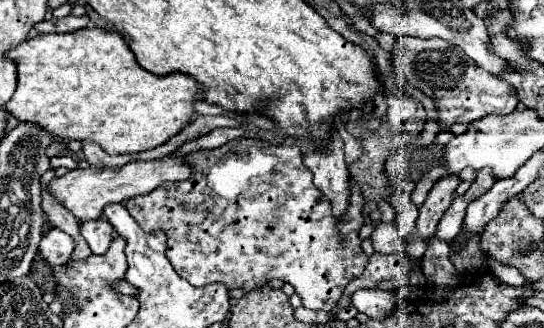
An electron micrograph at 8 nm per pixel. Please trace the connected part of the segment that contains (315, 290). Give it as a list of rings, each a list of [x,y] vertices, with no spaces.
[[[241,137],[241,139],[229,141],[229,143],[221,145],[219,149],[213,149],[213,151],[209,151],[209,149],[193,151],[193,153],[189,153],[189,155],[185,157],[185,161],[187,161],[187,163],[191,165],[191,169],[193,169],[193,173],[191,173],[189,179],[179,181],[179,183],[165,183],[165,185],[161,185],[157,191],[149,193],[149,195],[131,197],[131,199],[125,203],[127,211],[137,219],[137,223],[141,225],[141,229],[143,229],[145,233],[157,233],[157,231],[161,229],[161,231],[167,235],[167,249],[165,249],[165,253],[167,253],[167,257],[169,257],[169,261],[171,261],[171,265],[175,267],[175,271],[177,271],[181,277],[185,277],[185,279],[187,279],[191,285],[195,285],[195,287],[205,287],[205,285],[209,285],[209,283],[221,283],[221,285],[225,285],[227,289],[237,289],[237,287],[241,287],[245,293],[265,287],[271,279],[281,279],[281,281],[291,283],[291,285],[295,287],[295,293],[301,297],[303,307],[307,307],[307,309],[331,311],[331,309],[337,305],[339,297],[343,295],[345,285],[361,273],[361,269],[365,267],[365,261],[369,259],[369,257],[363,253],[363,249],[361,249],[361,239],[359,239],[359,229],[361,229],[361,225],[363,225],[363,215],[361,215],[361,211],[363,211],[363,203],[365,203],[365,201],[363,201],[361,191],[359,191],[359,187],[357,187],[357,183],[355,183],[353,179],[351,179],[351,203],[349,203],[349,209],[347,209],[345,217],[337,221],[337,219],[331,215],[329,199],[313,185],[313,177],[311,177],[309,169],[305,169],[305,165],[303,165],[303,159],[301,159],[301,141],[299,141],[299,139],[297,139],[295,143],[291,143],[291,145],[285,145],[285,143],[283,143],[283,145],[269,145],[269,143],[263,143],[263,141],[257,141],[257,139],[245,139],[245,137]]]

